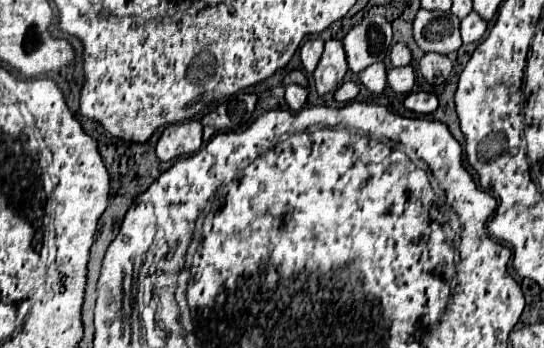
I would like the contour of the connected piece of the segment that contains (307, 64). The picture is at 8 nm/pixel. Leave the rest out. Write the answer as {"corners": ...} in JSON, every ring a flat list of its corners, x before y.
{"corners":[[308,39,302,47,300,47,300,61,302,61,302,67,304,71,312,73,318,65,318,59,322,57,322,51,324,51,324,41,322,39]]}

